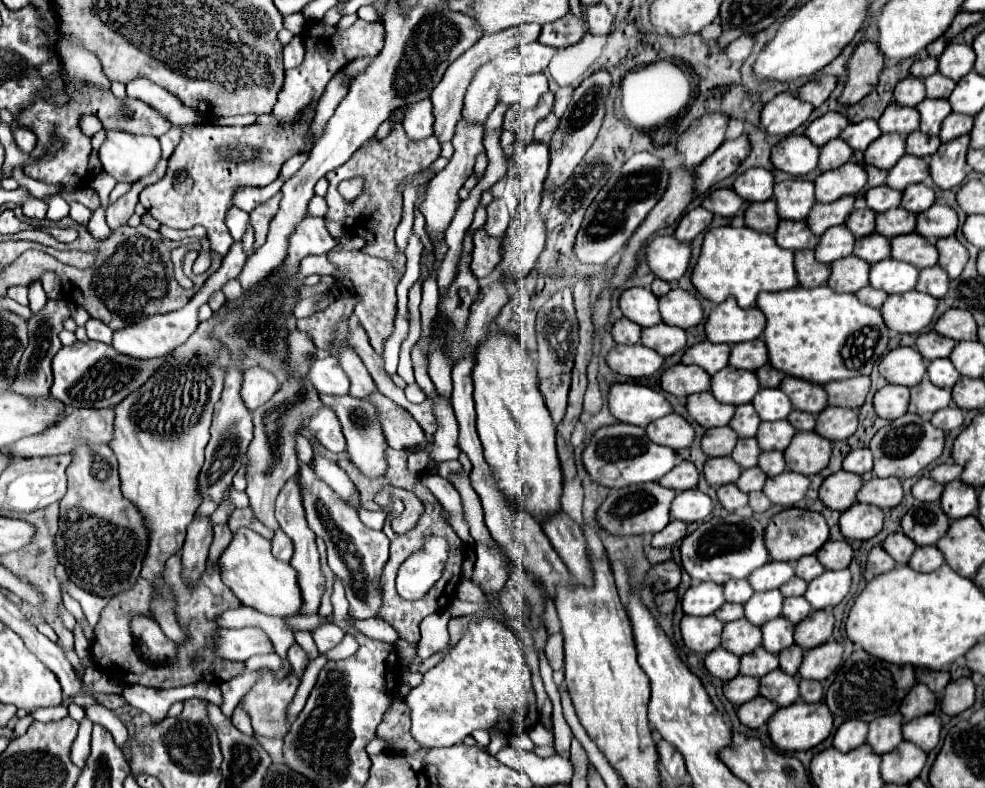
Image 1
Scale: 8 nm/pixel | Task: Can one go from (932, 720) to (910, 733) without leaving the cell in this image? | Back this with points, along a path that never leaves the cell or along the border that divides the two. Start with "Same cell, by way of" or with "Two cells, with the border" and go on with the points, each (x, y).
Same cell, by way of (921, 731)

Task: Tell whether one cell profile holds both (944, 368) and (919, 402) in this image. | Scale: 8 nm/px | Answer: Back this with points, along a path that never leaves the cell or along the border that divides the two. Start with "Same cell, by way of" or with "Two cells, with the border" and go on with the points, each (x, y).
Two cells, with the border (927, 377), (930, 379), (930, 382), (934, 384), (934, 386), (939, 386), (940, 388), (951, 390)

